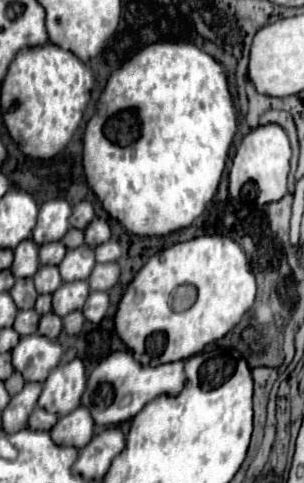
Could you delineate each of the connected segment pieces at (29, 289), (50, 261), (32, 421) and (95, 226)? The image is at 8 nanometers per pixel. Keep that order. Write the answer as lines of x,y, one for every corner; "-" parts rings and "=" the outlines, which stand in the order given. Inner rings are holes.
17,279
17,283
13,285
13,289
9,291
17,309
33,309
35,299
37,299
37,291
33,287
33,279
=
55,241
55,243
45,243
39,247
39,261
41,265
59,265
65,257
67,249
63,243
=
35,407
35,411
29,417
29,429
39,429
39,431
51,431
51,427
57,423
57,415
47,413
41,407
=
95,217
95,219
87,225
87,229
85,229
85,245
93,247
93,249
95,249
97,245
109,241
109,237
111,237
109,225
107,225
103,219
99,219
99,217

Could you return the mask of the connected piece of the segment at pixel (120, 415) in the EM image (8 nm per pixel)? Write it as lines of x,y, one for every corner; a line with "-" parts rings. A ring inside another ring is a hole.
117,351
111,353
91,371
85,395
81,397
81,405
89,407
97,425
109,427
133,419
133,415
137,415
149,401
163,393
177,395
183,383
185,383
183,363
167,363
165,367
143,367
133,359
131,351

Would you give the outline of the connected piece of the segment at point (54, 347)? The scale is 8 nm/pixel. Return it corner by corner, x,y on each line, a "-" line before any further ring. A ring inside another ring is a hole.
43,335
21,337
17,347
13,347
13,367
23,375
25,381
43,383
53,367
61,359
61,345
57,341
45,339

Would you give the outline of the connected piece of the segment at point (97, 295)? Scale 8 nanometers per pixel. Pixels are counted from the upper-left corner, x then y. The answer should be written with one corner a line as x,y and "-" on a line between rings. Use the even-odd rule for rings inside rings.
91,291
89,299
83,307
83,315
91,321
91,323
99,323
109,307
109,295
105,291

